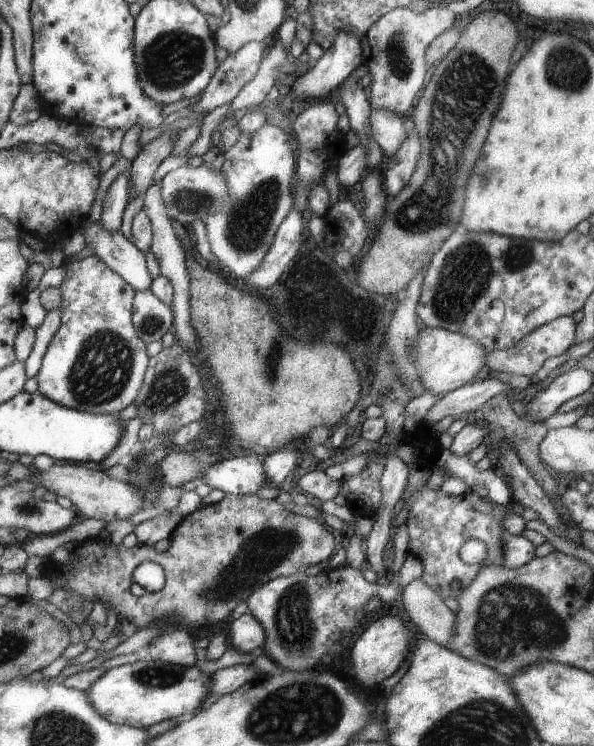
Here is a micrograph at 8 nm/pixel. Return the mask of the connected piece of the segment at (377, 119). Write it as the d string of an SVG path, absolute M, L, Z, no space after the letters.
M372 109L370 115L371 135L389 158L406 140L407 123L400 115L385 109Z

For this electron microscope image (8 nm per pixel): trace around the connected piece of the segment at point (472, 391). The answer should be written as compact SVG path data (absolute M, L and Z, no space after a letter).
M486 379L474 384L462 385L460 388L446 393L423 416L423 422L433 426L446 416L452 418L467 417L469 413L479 410L490 398L501 392L508 392L508 388L497 379Z

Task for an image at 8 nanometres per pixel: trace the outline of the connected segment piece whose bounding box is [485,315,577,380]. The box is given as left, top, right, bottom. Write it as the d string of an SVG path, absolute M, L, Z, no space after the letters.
M562 315L554 321L547 322L546 325L527 334L522 341L517 343L512 349L502 349L492 351L485 358L485 365L489 370L498 372L509 372L510 374L526 375L534 380L543 372L543 365L548 358L555 358L565 353L575 344L577 323L572 315Z

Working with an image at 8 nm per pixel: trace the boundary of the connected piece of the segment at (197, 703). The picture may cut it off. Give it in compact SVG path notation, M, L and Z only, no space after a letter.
M136 661L135 663L128 663L108 669L84 692L102 718L118 725L146 729L166 719L175 721L175 718L180 715L196 713L200 709L201 704L208 700L210 683L210 677L202 674L196 665L183 667L163 663L162 661Z

